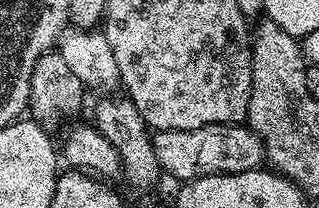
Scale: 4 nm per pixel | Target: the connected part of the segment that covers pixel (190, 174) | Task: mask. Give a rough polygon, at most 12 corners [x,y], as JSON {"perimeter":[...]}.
{"perimeter":[[244,124],[157,131],[176,182],[255,172],[262,138]]}

